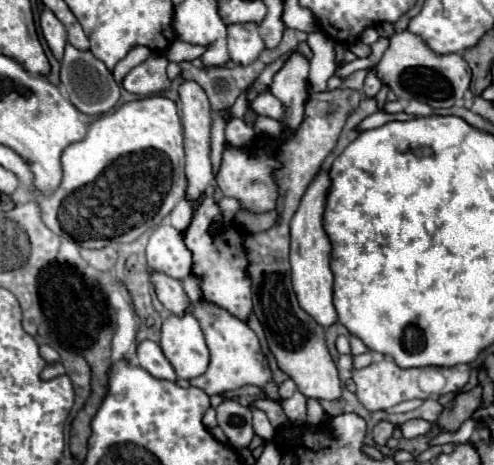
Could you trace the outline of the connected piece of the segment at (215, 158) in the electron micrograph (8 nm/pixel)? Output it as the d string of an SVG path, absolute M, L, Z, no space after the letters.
M214 118L214 124L212 124L212 166L214 166L214 172L220 166L220 156L222 156L222 150L226 146L224 124L226 124L224 118Z

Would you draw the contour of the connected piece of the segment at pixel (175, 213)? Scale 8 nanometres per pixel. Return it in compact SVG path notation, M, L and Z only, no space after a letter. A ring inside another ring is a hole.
M182 198L176 208L170 212L168 216L168 222L178 228L178 230L186 230L186 226L190 224L190 216L192 216L192 210L194 210L194 204L188 202L186 198Z

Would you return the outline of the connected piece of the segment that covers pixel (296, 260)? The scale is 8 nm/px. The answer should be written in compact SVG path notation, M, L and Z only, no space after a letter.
M320 170L316 178L310 182L306 194L302 196L300 208L290 222L292 246L290 246L290 264L292 264L292 284L298 296L300 306L322 326L334 324L336 310L332 304L332 272L330 272L330 254L332 244L324 232L324 210L326 210L326 196L330 190L330 174L328 170Z

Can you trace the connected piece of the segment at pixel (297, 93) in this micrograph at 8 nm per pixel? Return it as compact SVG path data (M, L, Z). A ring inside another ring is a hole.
M294 50L284 66L276 72L270 84L270 92L286 106L286 120L282 126L298 128L308 100L308 58Z

